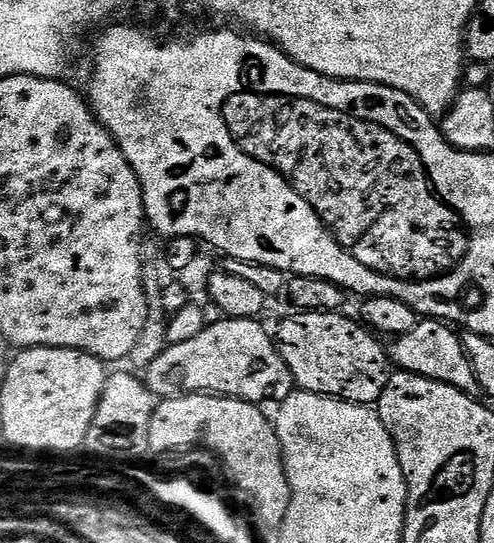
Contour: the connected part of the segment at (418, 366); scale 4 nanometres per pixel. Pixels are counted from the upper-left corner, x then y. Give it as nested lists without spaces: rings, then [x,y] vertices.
[[[427,318],[418,321],[417,326],[411,328],[411,332],[396,335],[392,342],[391,362],[398,371],[451,384],[465,394],[478,393],[477,377],[471,368],[471,360],[467,360],[467,352],[461,343],[461,334],[450,323]]]

